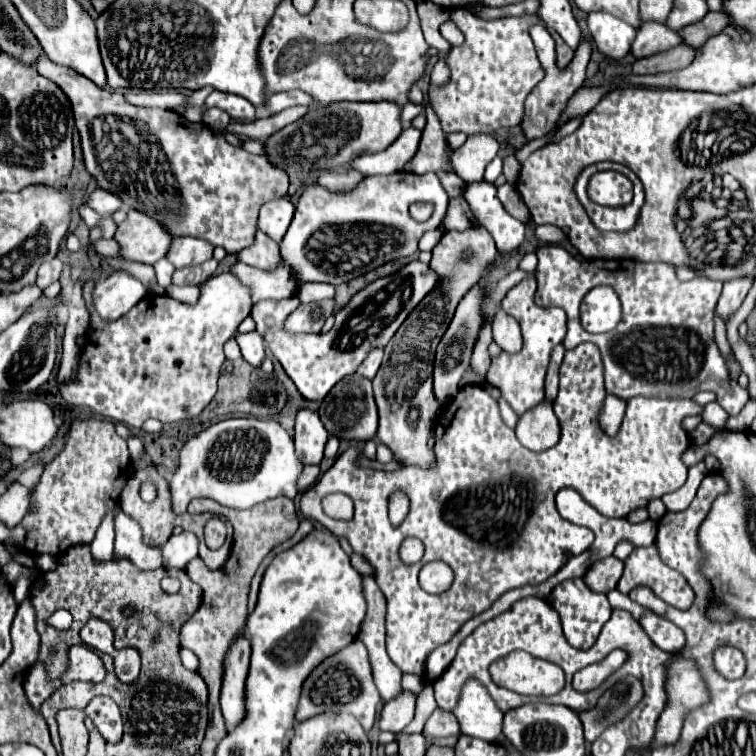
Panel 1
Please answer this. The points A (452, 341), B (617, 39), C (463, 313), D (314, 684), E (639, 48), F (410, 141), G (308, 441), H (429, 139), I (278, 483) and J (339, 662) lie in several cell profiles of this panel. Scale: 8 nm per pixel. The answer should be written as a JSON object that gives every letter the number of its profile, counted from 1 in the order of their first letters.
{"A":1,"B":2,"C":1,"D":3,"E":4,"F":5,"G":6,"H":7,"I":8,"J":3}

